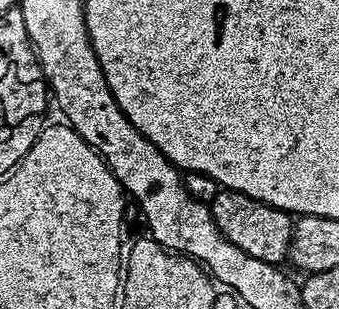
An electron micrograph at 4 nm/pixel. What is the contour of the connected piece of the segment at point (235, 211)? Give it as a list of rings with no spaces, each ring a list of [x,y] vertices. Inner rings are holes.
[[[223,188],[218,192],[218,196],[214,196],[210,209],[218,232],[222,232],[222,236],[226,236],[230,244],[242,248],[246,256],[254,256],[254,260],[273,264],[283,263],[288,258],[288,246],[292,243],[294,225],[288,211],[279,210],[270,204],[254,200],[242,192]]]

